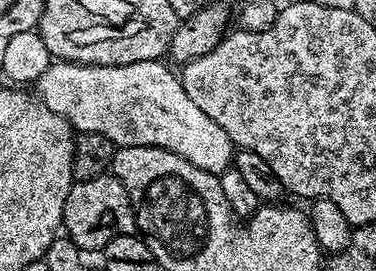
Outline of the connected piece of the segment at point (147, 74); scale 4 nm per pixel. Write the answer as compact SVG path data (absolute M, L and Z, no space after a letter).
M136 61L132 65L92 65L91 63L51 62L50 67L36 82L36 95L42 104L52 113L68 120L75 132L91 135L100 133L100 137L108 137L115 148L120 147L159 147L168 149L168 153L176 153L176 157L184 157L184 161L192 161L196 169L204 169L208 173L221 176L222 172L231 170L236 150L228 133L212 117L208 117L184 93L184 85L177 74L174 75L165 67L165 62Z

